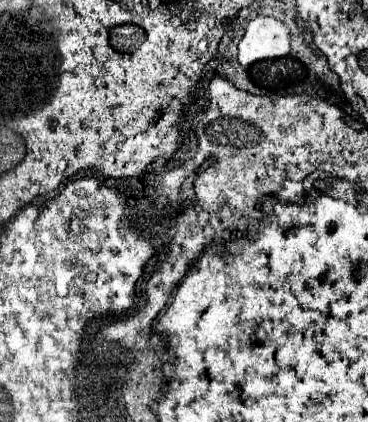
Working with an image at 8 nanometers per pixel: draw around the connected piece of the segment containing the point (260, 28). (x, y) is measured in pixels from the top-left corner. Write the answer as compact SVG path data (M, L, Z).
M257 16L255 20L251 20L247 24L245 36L239 42L239 64L241 66L249 66L253 62L259 60L267 60L267 58L283 58L291 52L291 34L289 28L279 20L279 18L271 18L271 16Z

